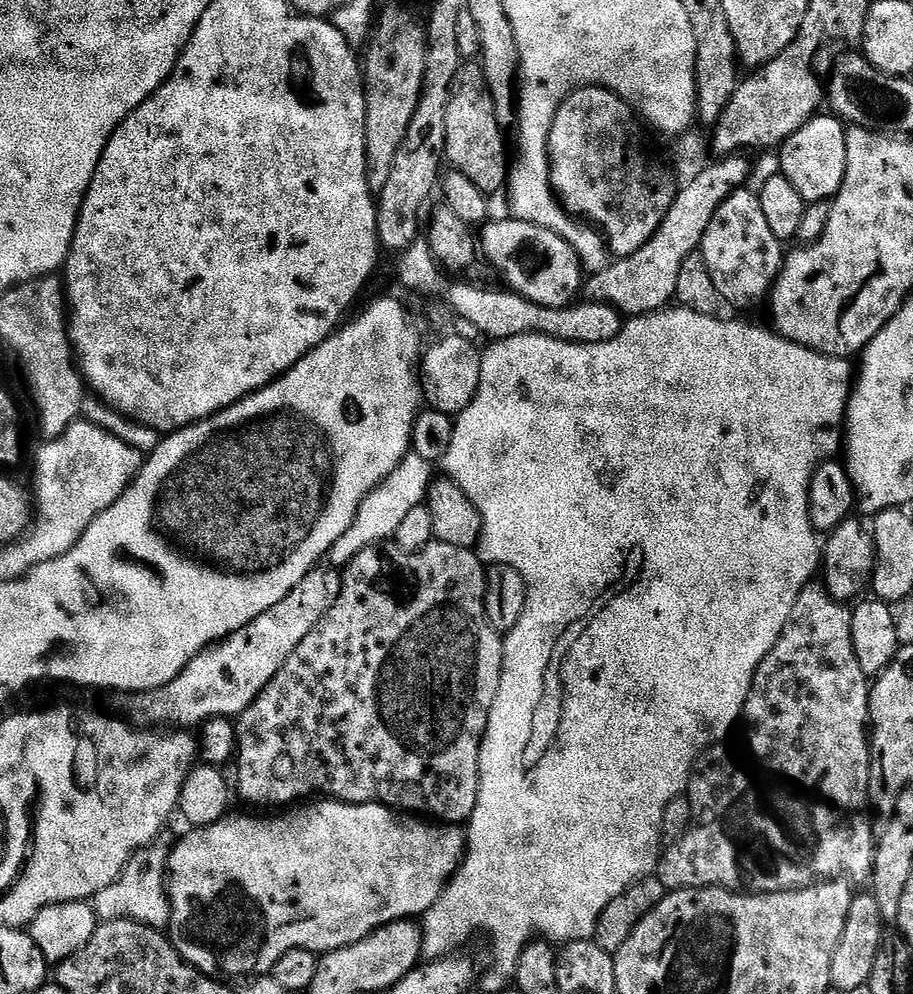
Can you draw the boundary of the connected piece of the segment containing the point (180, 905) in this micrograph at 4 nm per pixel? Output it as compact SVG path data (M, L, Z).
M324 798L319 802L308 802L303 806L293 807L289 812L292 812L289 816L229 814L217 824L188 830L188 833L177 842L176 848L174 844L171 849L166 877L168 901L172 907L170 939L181 958L190 967L199 970L203 976L213 978L267 976L278 962L278 958L286 954L286 950L301 948L317 954L333 952L366 938L371 932L376 932L387 924L393 924L396 920L423 917L424 913L430 910L430 906L438 902L438 898L444 892L444 887L449 884L452 875L459 870L460 863L464 861L466 832L463 827L455 824L425 822L423 819L413 818L408 814L397 815L393 809L386 808L383 804L343 804L340 800L331 798Z

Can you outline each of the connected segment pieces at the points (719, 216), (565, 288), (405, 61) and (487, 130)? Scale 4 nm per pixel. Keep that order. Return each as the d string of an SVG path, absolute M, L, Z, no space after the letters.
M745 187L738 188L718 206L706 234L702 238L698 252L704 257L706 270L710 270L710 278L714 278L714 286L718 290L721 301L725 305L733 304L736 308L752 308L769 299L772 284L780 273L786 255L785 249L780 249L782 242L774 238L774 230L770 230L766 222L766 214L762 214L759 195L750 193Z
M515 218L507 219L496 221L493 219L479 229L478 248L483 259L485 256L488 259L489 266L508 283L505 285L511 291L517 292L519 296L532 300L538 306L546 306L547 308L568 307L581 295L586 279L586 271L584 272L583 266L580 265L581 253L576 252L574 246L570 246L570 242L566 242L558 234L554 234L554 230L546 230L542 226L534 226L530 222L522 222Z
M384 8L381 12L379 9L363 52L366 178L370 190L379 194L390 178L394 154L398 154L398 146L402 146L402 138L406 138L406 126L410 126L410 118L414 118L414 110L420 101L428 53L428 29L425 21L421 17L419 20L408 8Z
M461 63L454 82L450 82L450 102L446 102L446 142L444 155L455 171L466 174L478 190L486 194L503 193L508 183L510 152L504 146L502 125L494 114L490 86L479 63Z

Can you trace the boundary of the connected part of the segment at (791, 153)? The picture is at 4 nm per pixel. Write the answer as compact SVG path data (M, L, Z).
M824 115L813 116L778 149L782 175L802 194L805 205L831 201L842 186L842 178L846 178L846 124L835 115Z

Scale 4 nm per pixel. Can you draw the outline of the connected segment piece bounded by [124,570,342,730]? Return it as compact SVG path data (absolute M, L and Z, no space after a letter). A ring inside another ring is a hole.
M313 570L270 610L254 622L242 626L234 634L199 652L184 667L182 674L166 686L152 692L137 692L124 704L131 723L138 728L155 729L157 726L179 726L192 730L215 716L239 718L266 690L266 686L282 670L286 658L294 654L298 642L314 630L314 626L336 603L340 594L341 577L335 571Z

